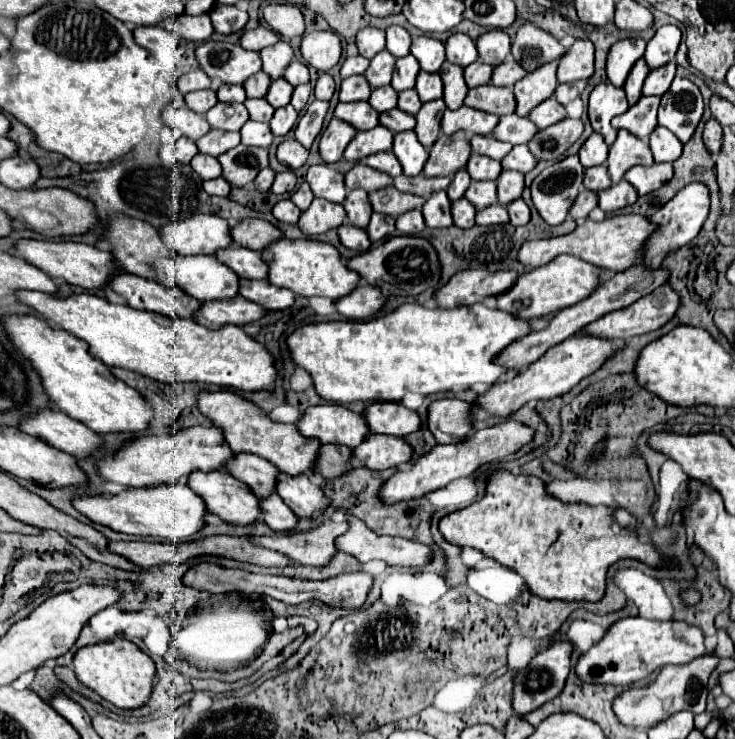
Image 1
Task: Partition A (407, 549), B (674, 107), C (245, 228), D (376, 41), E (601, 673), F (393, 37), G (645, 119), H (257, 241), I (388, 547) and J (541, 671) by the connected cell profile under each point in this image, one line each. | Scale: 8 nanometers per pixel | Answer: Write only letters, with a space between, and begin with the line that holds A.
A I
B
C H
D
E
F
G
J

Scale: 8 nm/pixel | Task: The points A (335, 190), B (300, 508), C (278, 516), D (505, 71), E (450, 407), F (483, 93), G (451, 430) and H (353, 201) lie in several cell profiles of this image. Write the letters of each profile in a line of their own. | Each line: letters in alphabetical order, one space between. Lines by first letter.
A
B
C
D
E G
F
H

